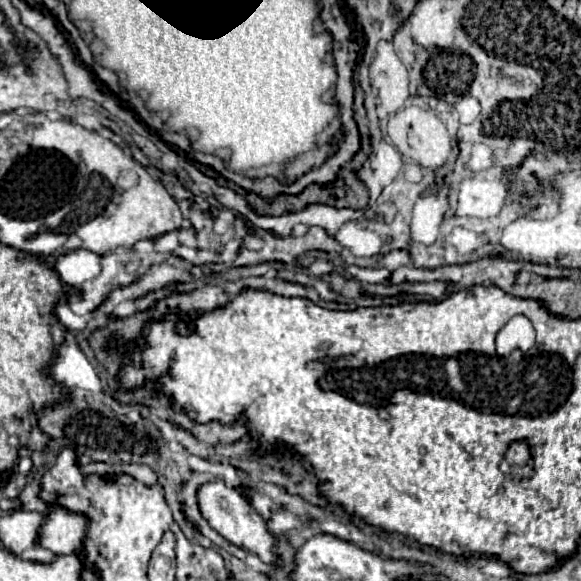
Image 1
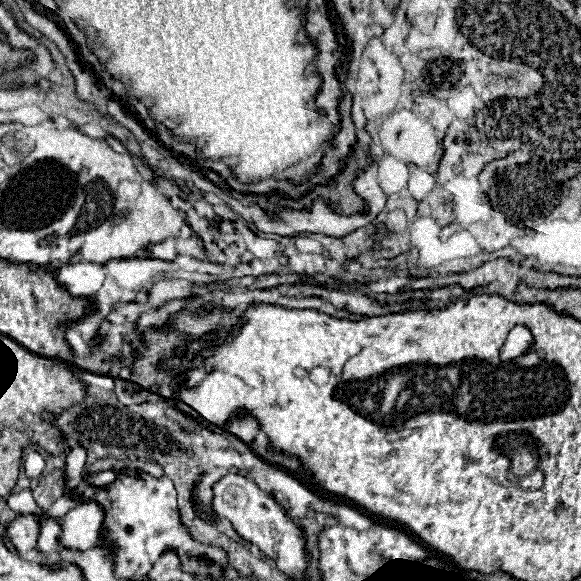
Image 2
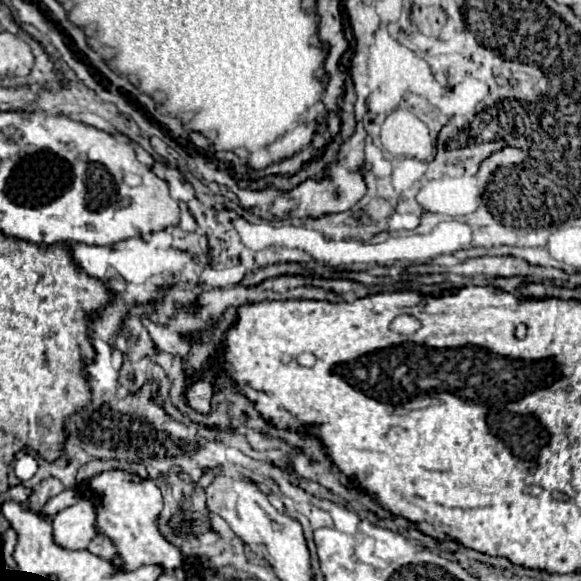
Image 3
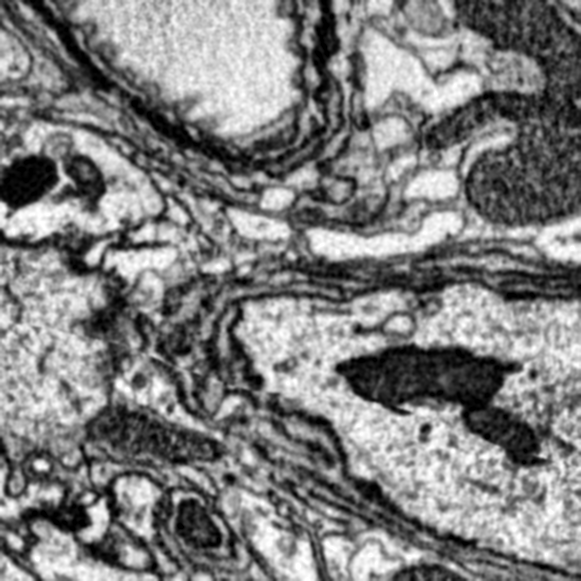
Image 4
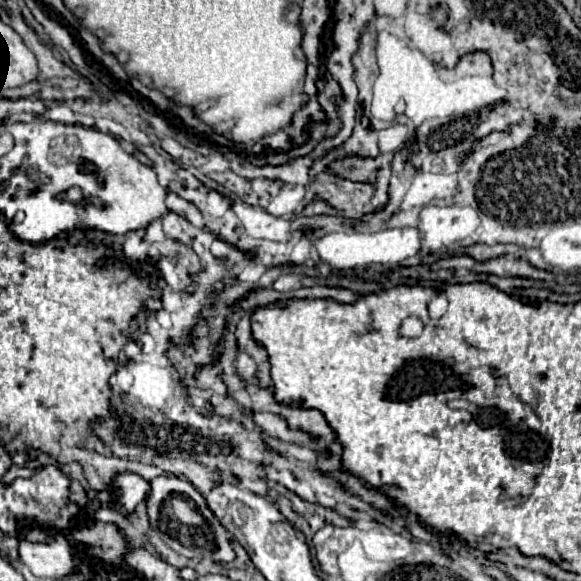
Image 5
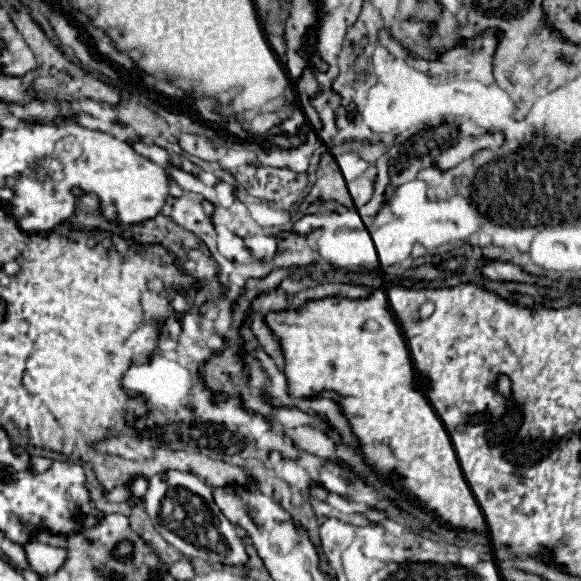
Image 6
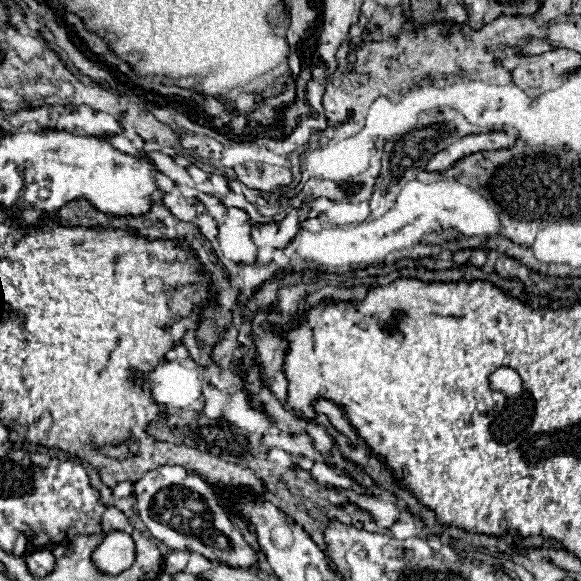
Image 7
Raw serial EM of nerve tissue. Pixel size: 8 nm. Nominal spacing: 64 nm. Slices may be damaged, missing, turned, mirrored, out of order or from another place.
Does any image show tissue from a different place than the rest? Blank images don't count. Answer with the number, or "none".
none

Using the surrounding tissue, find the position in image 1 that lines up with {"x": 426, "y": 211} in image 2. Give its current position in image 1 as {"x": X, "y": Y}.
{"x": 417, "y": 200}

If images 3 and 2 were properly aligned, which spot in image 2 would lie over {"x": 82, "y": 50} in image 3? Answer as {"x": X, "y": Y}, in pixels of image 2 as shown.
{"x": 88, "y": 55}

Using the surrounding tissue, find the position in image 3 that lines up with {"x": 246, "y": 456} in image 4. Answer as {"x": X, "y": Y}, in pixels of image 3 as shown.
{"x": 237, "y": 451}

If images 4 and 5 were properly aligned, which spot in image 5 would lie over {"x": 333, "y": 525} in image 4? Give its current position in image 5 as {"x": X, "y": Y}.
{"x": 324, "y": 522}

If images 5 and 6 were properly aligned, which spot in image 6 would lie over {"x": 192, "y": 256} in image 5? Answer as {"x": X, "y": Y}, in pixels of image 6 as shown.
{"x": 199, "y": 253}

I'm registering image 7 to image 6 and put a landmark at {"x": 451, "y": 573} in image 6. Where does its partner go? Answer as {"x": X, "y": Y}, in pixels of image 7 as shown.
{"x": 445, "y": 577}

